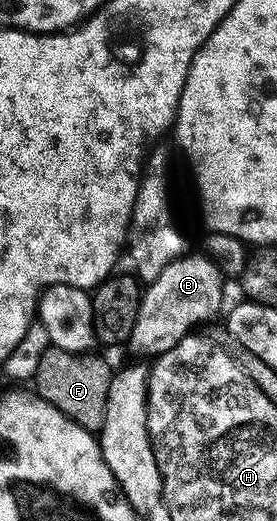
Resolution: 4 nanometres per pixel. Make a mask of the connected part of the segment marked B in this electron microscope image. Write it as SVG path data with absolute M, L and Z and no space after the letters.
M193 251L170 262L161 271L160 277L155 278L140 294L137 320L134 321L133 333L127 342L128 349L137 354L134 356L161 356L198 328L195 326L199 323L205 323L218 315L225 295L225 276L214 259L200 253Z

